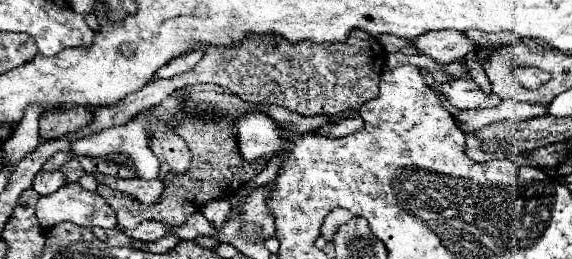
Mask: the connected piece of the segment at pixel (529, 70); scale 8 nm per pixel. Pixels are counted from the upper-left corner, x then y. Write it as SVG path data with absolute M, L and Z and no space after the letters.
M518 66L518 80L522 82L524 88L538 88L546 80L550 80L550 74L532 66Z

